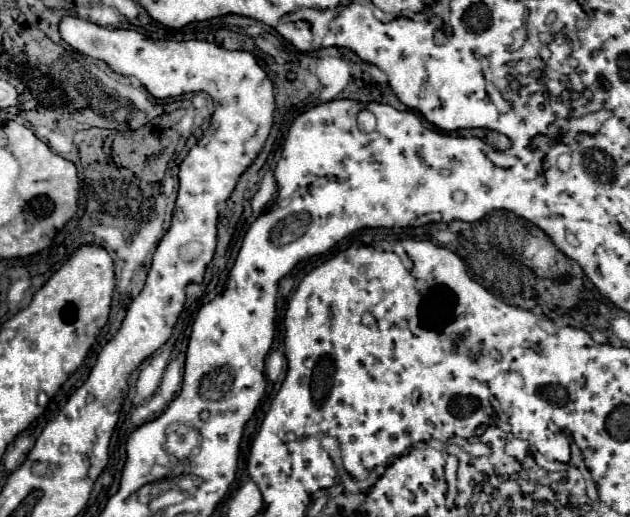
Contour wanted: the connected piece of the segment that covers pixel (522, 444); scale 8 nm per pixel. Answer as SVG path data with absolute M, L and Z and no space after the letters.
M509 434L507 444L505 446L505 452L507 455L523 460L528 451L528 444L526 441L521 440Z

